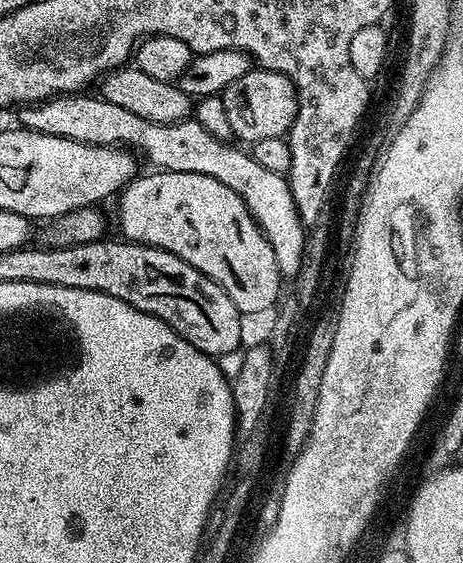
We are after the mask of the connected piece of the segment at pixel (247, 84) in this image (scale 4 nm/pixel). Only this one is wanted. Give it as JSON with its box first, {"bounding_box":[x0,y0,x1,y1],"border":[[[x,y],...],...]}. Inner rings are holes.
{"bounding_box":[220,68,298,143],"border":[[[250,68],[247,73],[240,75],[240,79],[236,79],[236,83],[232,83],[227,89],[223,89],[220,96],[224,103],[224,111],[228,114],[228,124],[231,125],[234,137],[239,142],[253,143],[260,139],[286,137],[298,114],[298,90],[283,73],[277,73],[271,69]]]}

